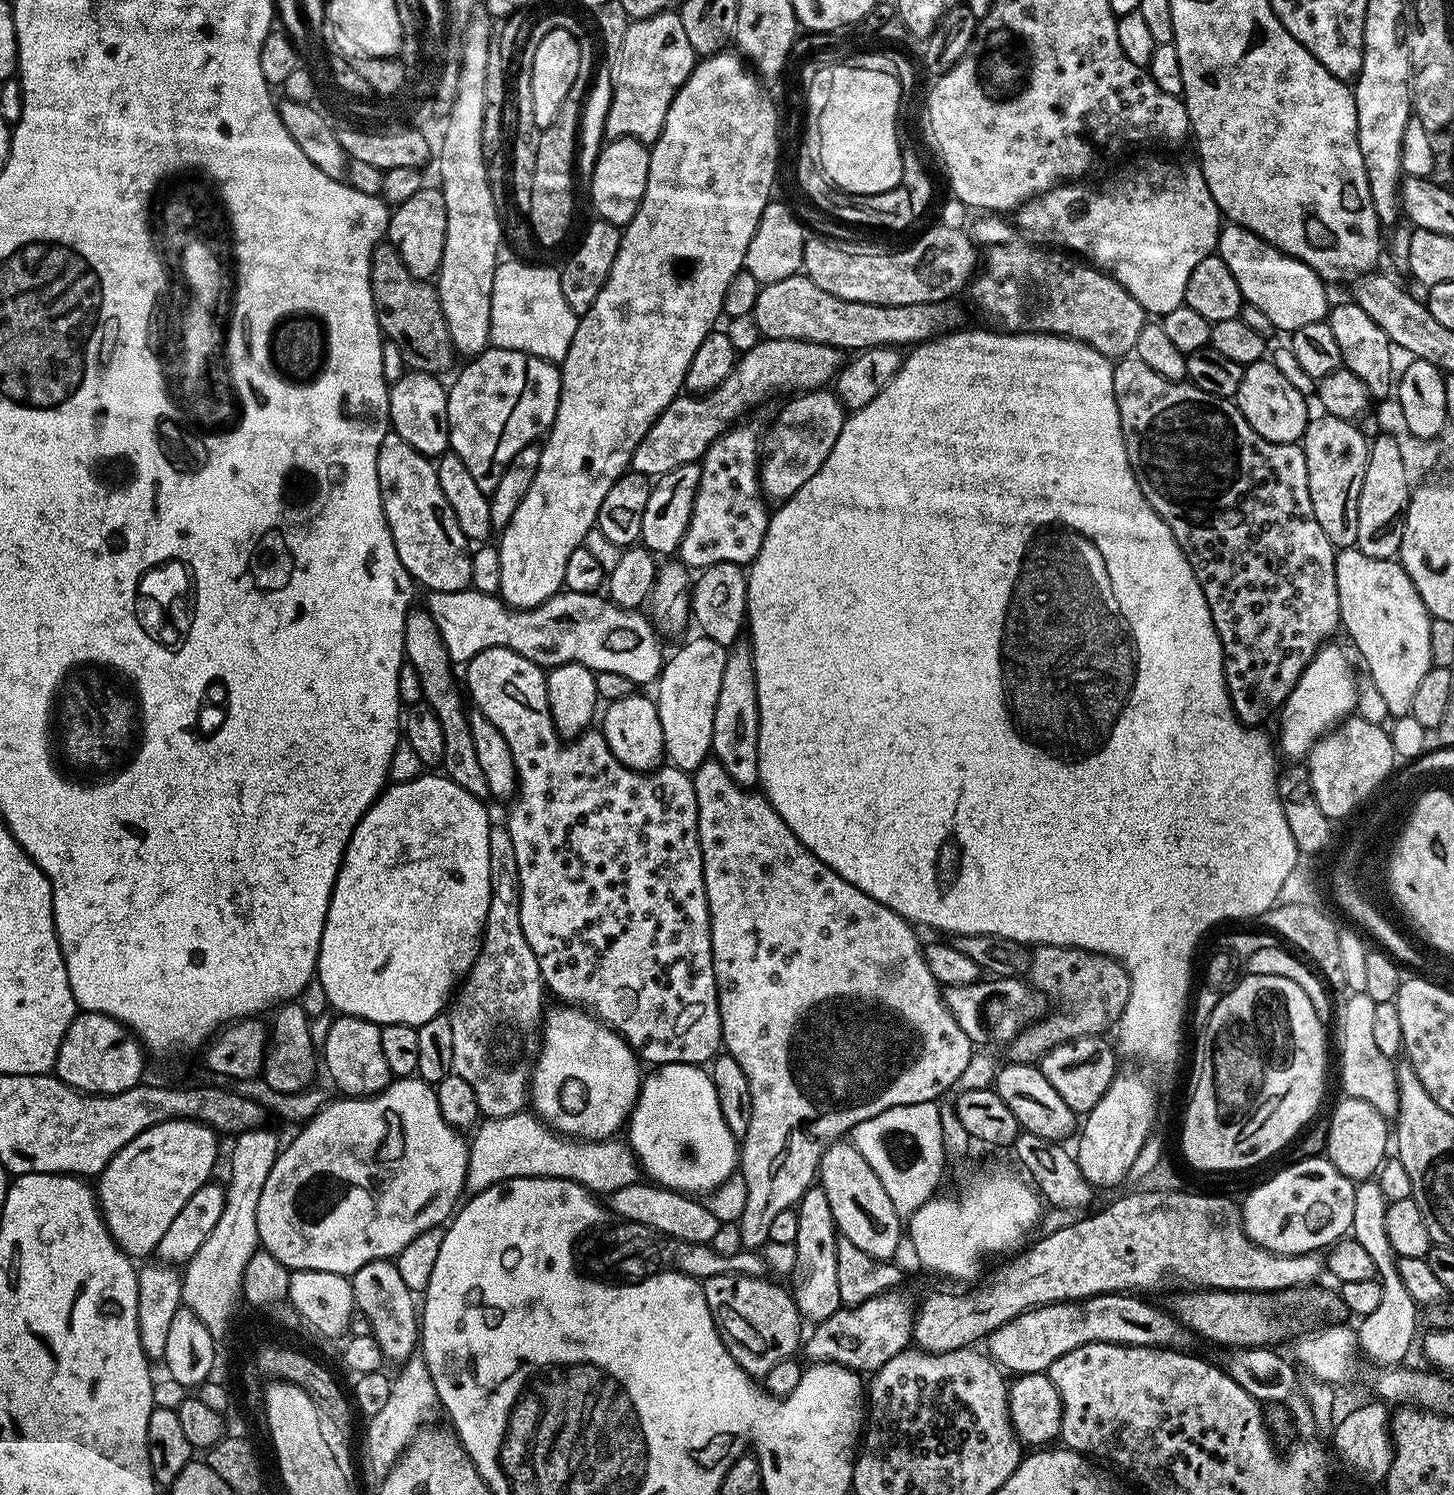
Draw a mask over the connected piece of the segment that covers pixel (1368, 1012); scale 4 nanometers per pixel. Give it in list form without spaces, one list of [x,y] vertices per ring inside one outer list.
[[[1353,992],[1347,997],[1349,1000],[1344,1005],[1337,1007],[1334,1012],[1334,1025],[1336,1024],[1336,1040],[1334,1036],[1334,1044],[1340,1047],[1340,1084],[1344,1087],[1343,1095],[1347,1098],[1358,1098],[1362,1102],[1369,1103],[1370,1106],[1374,1106],[1374,1110],[1378,1110],[1378,1114],[1382,1114],[1386,1118],[1395,1117],[1398,1110],[1398,1082],[1396,1081],[1396,1064],[1393,1057],[1382,1054],[1382,1050],[1378,1050],[1378,1045],[1374,1039],[1374,1010],[1376,1009],[1376,1003],[1367,996],[1364,992]]]

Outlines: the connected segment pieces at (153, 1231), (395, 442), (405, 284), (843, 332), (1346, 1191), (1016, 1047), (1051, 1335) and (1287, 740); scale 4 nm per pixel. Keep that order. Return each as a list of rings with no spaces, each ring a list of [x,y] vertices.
[[[167,1120],[158,1126],[150,1126],[150,1130],[142,1130],[138,1138],[126,1142],[114,1158],[105,1166],[94,1184],[97,1201],[100,1205],[100,1215],[104,1218],[104,1225],[114,1242],[128,1256],[151,1257],[162,1242],[162,1234],[174,1222],[174,1217],[182,1211],[182,1206],[190,1202],[194,1193],[213,1179],[212,1171],[216,1168],[216,1129],[199,1120]]]
[[[391,430],[382,438],[382,446],[378,446],[378,490],[382,494],[384,517],[394,538],[394,550],[409,577],[417,585],[425,584],[429,593],[464,592],[472,582],[472,557],[469,549],[464,549],[466,541],[462,534],[462,526],[458,526],[458,518],[454,518],[454,510],[450,510],[450,502],[446,502],[442,486],[438,486],[435,463],[418,450],[414,450],[414,446],[406,442],[406,438]]]
[[[381,242],[372,252],[370,290],[383,339],[400,351],[401,358],[408,363],[407,367],[433,374],[446,371],[452,364],[454,349],[438,294],[428,280],[420,280],[406,270],[406,262],[402,262],[392,244]]]
[[[797,274],[782,278],[782,282],[763,285],[751,316],[763,339],[809,340],[855,354],[866,348],[896,348],[900,344],[915,346],[963,329],[964,308],[956,303],[955,299],[922,302],[914,306],[850,302],[846,298],[834,298],[834,294],[826,294],[826,290],[814,286],[808,276]]]
[[[1324,1156],[1298,1160],[1256,1185],[1242,1200],[1244,1229],[1259,1248],[1283,1256],[1320,1252],[1349,1235],[1356,1184]]]
[[[1045,944],[1030,956],[1030,983],[1049,1001],[1060,1003],[1060,1012],[1028,1025],[1016,1035],[1010,1045],[1011,1059],[1017,1064],[1036,1064],[1049,1052],[1067,1040],[1083,1036],[1104,1036],[1107,1028],[1117,1023],[1132,993],[1128,972],[1118,961],[1098,952],[1081,948],[1063,948]]]
[[[1109,1292],[1107,1296],[1092,1296],[1088,1300],[1031,1308],[993,1330],[986,1340],[987,1355],[1012,1374],[1047,1373],[1048,1367],[1058,1362],[1062,1354],[1070,1354],[1070,1350],[1087,1344],[1129,1344],[1143,1348],[1184,1346],[1190,1339],[1188,1329],[1165,1309],[1164,1313],[1142,1300],[1145,1299],[1136,1294]]]
[[[1329,642],[1324,647],[1318,649],[1314,658],[1306,666],[1294,686],[1294,690],[1284,699],[1282,707],[1279,709],[1280,716],[1280,740],[1278,736],[1278,748],[1292,759],[1292,762],[1300,762],[1307,757],[1317,742],[1326,733],[1333,731],[1337,726],[1344,723],[1349,716],[1356,712],[1356,683],[1358,672],[1352,669],[1352,660],[1336,645],[1336,642]]]

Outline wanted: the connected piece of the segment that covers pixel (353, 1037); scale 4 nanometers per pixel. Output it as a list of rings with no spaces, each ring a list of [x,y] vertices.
[[[337,1015],[332,1021],[329,1033],[322,1045],[322,1064],[328,1067],[328,1076],[333,1080],[331,1083],[337,1089],[341,1088],[343,1095],[348,1098],[359,1098],[361,1096],[376,1096],[382,1090],[386,1090],[392,1083],[394,1077],[390,1065],[386,1063],[386,1057],[382,1055],[381,1025],[363,1020],[357,1016]]]

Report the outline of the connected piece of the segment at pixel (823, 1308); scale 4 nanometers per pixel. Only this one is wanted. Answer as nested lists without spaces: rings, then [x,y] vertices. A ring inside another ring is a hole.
[[[813,1186],[806,1190],[798,1207],[798,1238],[796,1239],[796,1261],[790,1273],[791,1295],[797,1310],[805,1321],[819,1322],[830,1318],[842,1305],[838,1294],[838,1274],[836,1273],[836,1241],[838,1233],[834,1214],[830,1214],[830,1202],[823,1188]]]

